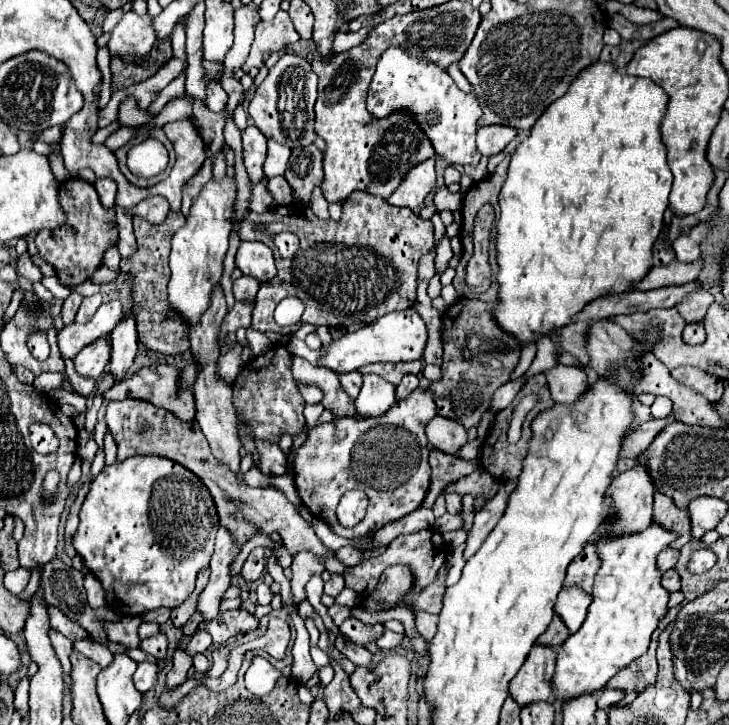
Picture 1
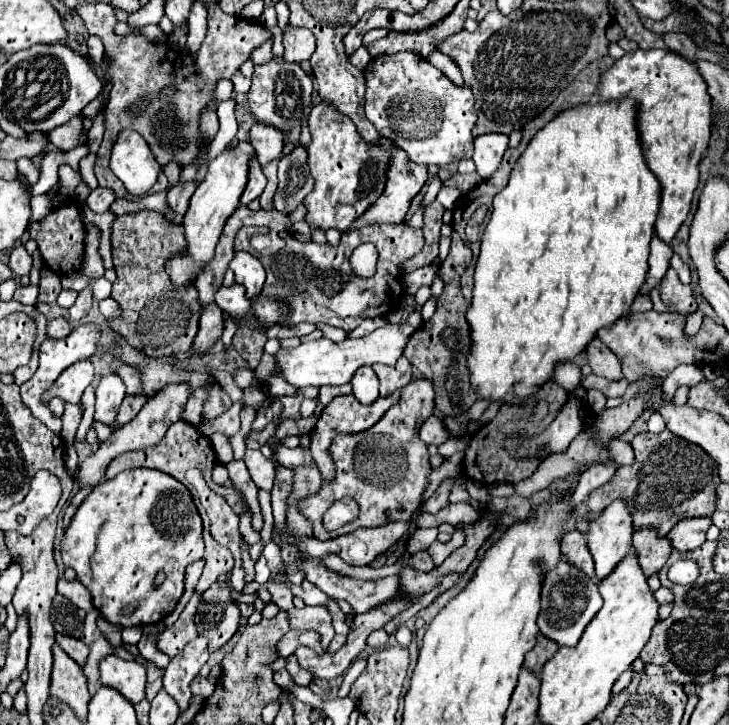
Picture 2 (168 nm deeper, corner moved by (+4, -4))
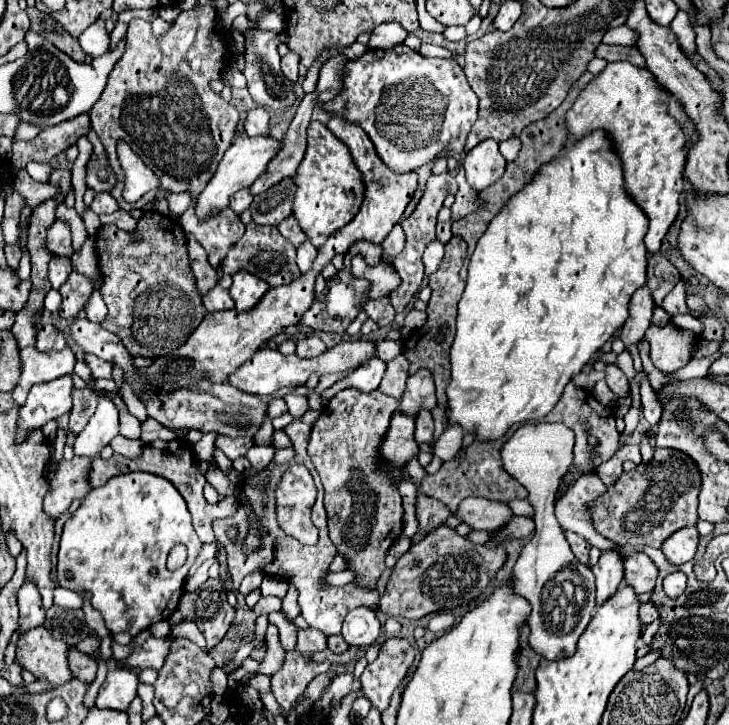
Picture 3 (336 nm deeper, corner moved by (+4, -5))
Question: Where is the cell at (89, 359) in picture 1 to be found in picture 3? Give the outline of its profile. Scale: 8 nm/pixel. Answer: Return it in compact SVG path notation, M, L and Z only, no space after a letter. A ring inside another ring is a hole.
M60 378L56 382L34 384L28 392L26 402L20 406L16 442L24 442L26 434L42 428L46 422L60 418L72 408L72 378Z

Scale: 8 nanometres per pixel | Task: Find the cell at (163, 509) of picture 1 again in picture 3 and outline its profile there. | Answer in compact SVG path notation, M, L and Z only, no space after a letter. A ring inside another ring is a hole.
M144 472L120 474L108 480L104 486L90 490L88 496L82 500L80 508L66 520L58 552L58 584L62 588L78 592L82 598L84 592L90 592L90 604L102 614L110 634L130 632L132 636L136 636L152 624L168 620L176 612L178 600L184 592L188 570L194 564L200 548L202 542L192 528L192 518L186 508L186 502L172 486L172 482ZM178 542L186 544L188 560L182 568L170 572L166 568L166 556ZM150 568L158 568L158 576L150 576ZM66 572L72 572L72 580L66 578Z

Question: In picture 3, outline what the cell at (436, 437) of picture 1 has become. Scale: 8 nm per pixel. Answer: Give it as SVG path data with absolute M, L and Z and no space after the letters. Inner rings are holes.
M420 410L416 416L416 430L414 430L414 440L418 444L430 444L432 442L432 432L434 432L434 422L430 416L430 410Z

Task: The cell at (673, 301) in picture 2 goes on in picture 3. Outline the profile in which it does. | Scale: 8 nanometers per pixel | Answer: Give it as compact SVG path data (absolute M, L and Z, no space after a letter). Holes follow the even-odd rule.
M660 252L652 254L648 258L648 280L646 280L646 286L650 288L656 306L660 306L664 296L670 294L670 290L678 284L678 280L680 280L678 270Z

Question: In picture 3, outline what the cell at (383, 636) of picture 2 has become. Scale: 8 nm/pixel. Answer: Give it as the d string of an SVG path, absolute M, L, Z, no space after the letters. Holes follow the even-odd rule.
M356 608L352 610L342 626L342 636L350 646L372 646L380 634L380 622L374 610Z

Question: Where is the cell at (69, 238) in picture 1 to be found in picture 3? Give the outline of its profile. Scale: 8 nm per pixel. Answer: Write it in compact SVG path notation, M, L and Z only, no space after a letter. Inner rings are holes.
M56 220L50 230L48 230L48 236L46 236L46 246L52 254L58 254L58 256L72 256L74 250L72 250L72 236L70 236L70 226L66 222L60 222Z

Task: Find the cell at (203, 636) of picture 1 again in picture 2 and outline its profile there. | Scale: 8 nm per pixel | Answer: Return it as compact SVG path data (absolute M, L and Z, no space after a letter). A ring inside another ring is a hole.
M196 637L176 657L170 659L164 673L164 689L172 697L192 697L190 681L198 675L202 665L208 661L208 641Z

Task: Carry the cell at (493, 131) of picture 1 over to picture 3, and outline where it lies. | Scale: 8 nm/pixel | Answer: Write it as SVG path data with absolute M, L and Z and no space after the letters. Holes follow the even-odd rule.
M492 140L480 142L464 156L466 180L476 192L482 192L484 188L492 186L504 174L504 168L506 160L500 154L498 144Z

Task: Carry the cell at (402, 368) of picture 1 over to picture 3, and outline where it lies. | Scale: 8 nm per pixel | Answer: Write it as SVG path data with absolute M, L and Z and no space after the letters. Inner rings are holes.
M400 354L398 358L394 358L392 362L388 362L388 368L386 368L386 374L382 378L382 384L380 384L380 390L386 394L386 396L392 396L396 400L402 398L404 390L406 390L406 380L408 380L408 360Z

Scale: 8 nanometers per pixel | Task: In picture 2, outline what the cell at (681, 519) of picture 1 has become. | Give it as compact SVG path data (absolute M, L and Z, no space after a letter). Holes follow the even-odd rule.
M654 527L638 529L632 537L632 545L638 553L638 559L640 559L640 565L646 573L646 577L656 573L668 561L670 553L674 551L670 539L660 537Z

